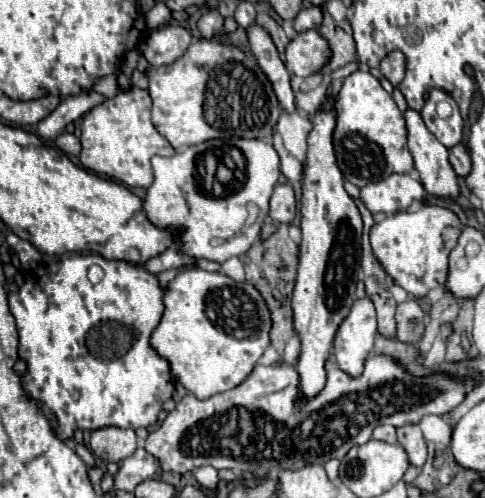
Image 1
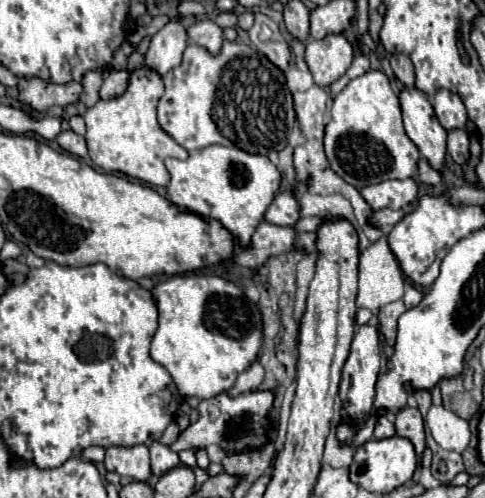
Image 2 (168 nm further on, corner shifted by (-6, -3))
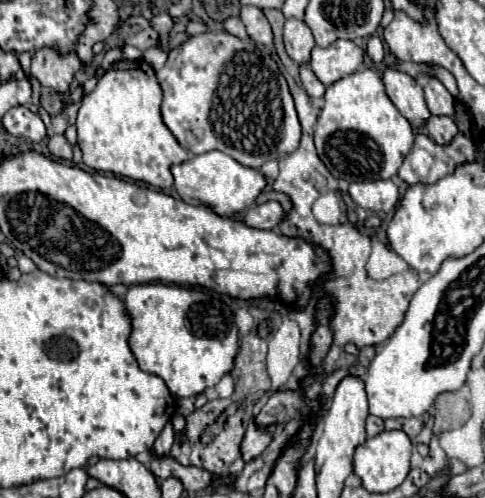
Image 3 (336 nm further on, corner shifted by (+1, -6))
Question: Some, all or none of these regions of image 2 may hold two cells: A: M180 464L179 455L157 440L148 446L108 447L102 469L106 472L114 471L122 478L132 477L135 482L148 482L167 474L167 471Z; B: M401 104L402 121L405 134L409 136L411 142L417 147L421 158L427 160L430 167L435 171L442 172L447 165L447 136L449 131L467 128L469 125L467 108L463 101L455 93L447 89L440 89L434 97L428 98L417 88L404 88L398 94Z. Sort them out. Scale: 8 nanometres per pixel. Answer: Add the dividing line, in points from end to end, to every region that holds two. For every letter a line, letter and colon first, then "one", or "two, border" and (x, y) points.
A: two, border (148, 446), (149, 469), (152, 478)
B: two, border (430, 98), (429, 102), (434, 115), (438, 123), (447, 132)

